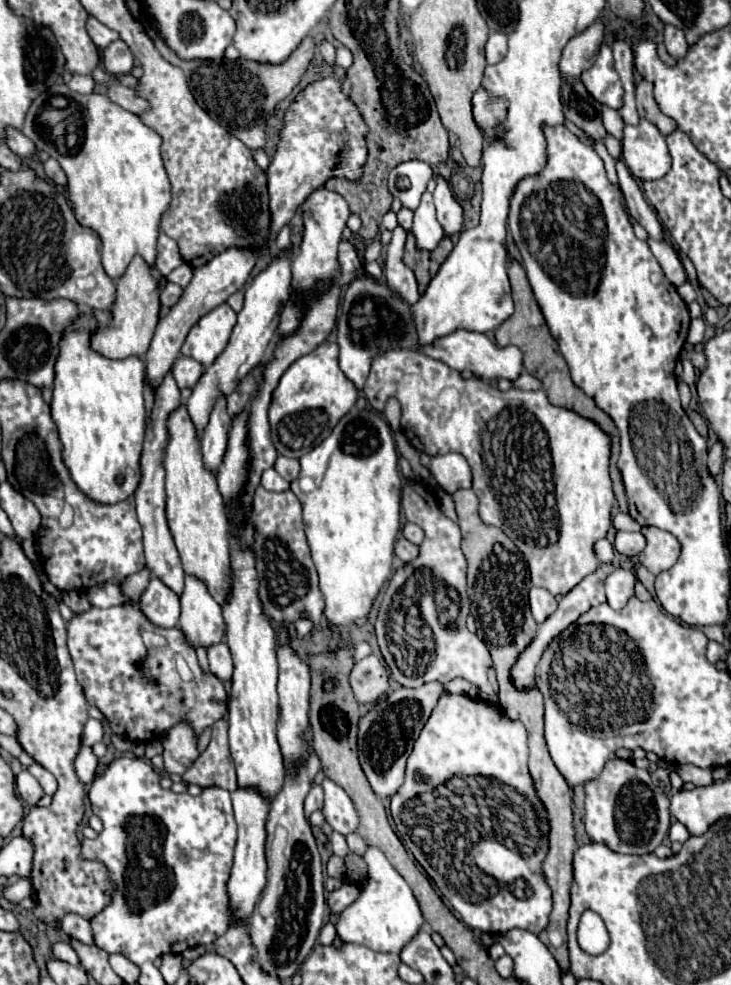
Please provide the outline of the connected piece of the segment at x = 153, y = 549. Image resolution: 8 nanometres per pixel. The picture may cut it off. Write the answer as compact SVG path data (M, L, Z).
M171 371L163 377L161 385L155 389L155 405L151 411L151 417L145 425L145 443L143 443L143 453L141 453L141 483L135 491L135 501L137 501L137 517L143 527L143 543L145 543L145 559L147 559L147 569L161 579L177 597L183 593L183 569L179 561L179 553L175 549L171 531L167 527L165 519L165 469L163 469L163 453L169 441L169 431L167 431L167 419L169 415L181 405L181 393L179 387L171 375Z

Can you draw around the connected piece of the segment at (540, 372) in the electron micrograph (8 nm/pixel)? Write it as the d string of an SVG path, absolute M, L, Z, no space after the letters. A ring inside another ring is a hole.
M511 261L509 267L507 267L507 273L509 273L511 289L513 289L515 313L513 313L507 321L503 321L503 323L499 325L499 329L495 331L495 339L497 339L497 343L499 343L501 347L505 347L505 345L517 345L517 347L523 351L523 361L525 361L527 373L535 375L535 377L543 383L543 387L545 387L545 391L547 391L547 397L549 397L549 401L551 401L553 405L571 409L571 411L575 411L575 413L579 413L579 415L583 415L583 417L587 417L587 419L593 419L603 431L607 431L607 433L611 435L611 480L613 491L615 497L617 497L617 503L619 503L621 511L627 513L625 487L617 468L617 461L620 454L619 431L617 431L613 419L611 419L605 411L601 411L601 409L595 405L595 401L593 401L591 397L587 397L587 395L573 383L573 379L571 379L571 375L569 375L569 369L567 369L567 363L565 363L565 359L563 359L563 355L561 355L561 351L559 351L559 345L557 345L557 341L551 337L549 327L547 327L547 323L545 323L543 315L541 315L541 309L539 309L539 305L537 305L537 301L535 301L535 297L533 297L531 285L529 285L529 281L527 281L527 275L525 275L521 263L519 263L519 261Z

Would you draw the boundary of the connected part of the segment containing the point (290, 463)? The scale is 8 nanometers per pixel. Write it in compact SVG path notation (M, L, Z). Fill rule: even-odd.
M279 455L277 461L275 461L275 471L277 471L285 481L293 481L293 479L297 479L301 467L299 467L299 461L297 461L297 459L289 459L289 457Z

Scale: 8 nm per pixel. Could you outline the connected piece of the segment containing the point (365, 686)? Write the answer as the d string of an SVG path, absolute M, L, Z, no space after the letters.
M369 655L355 663L351 671L351 687L359 703L375 703L379 697L383 697L389 689L389 673L383 661Z

